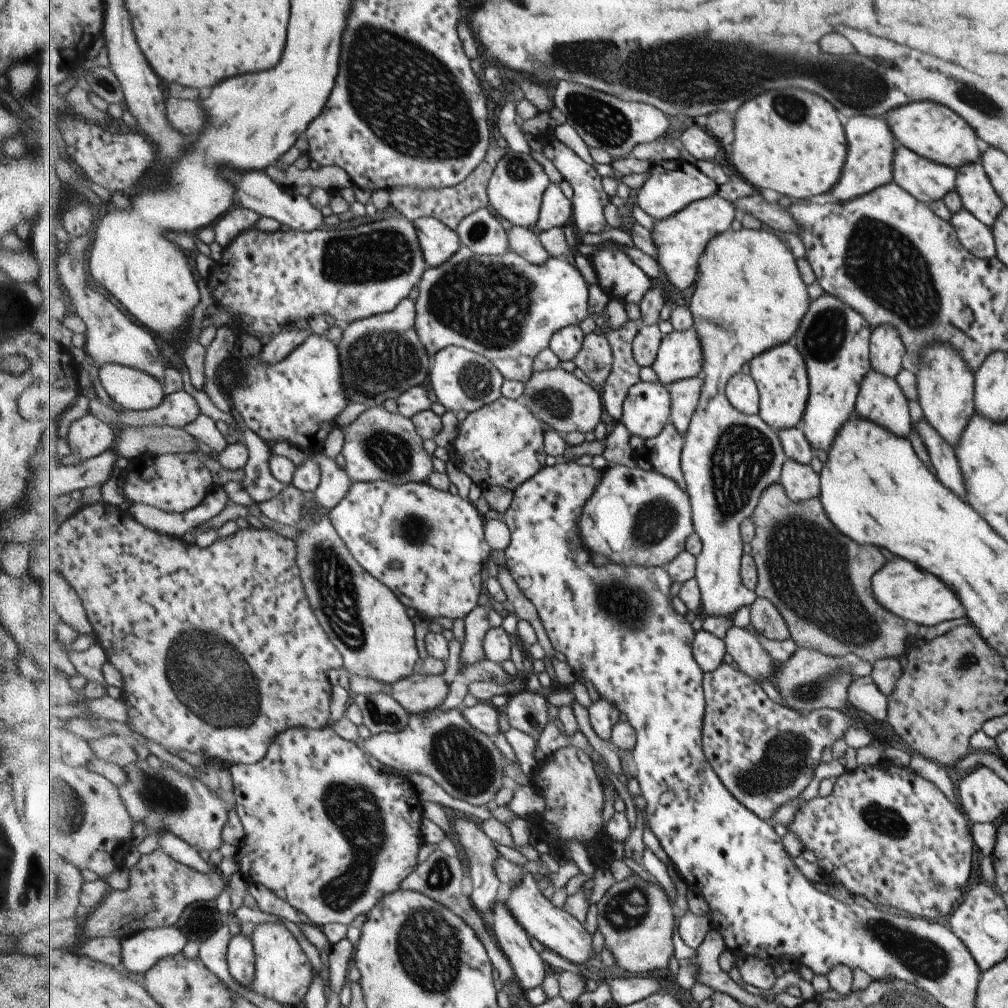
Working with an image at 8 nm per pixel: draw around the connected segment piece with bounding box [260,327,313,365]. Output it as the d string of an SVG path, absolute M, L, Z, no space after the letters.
M285 328L281 335L275 336L273 340L264 345L260 352L260 360L265 365L276 365L282 363L298 346L301 346L309 335L313 333L307 330L289 330Z

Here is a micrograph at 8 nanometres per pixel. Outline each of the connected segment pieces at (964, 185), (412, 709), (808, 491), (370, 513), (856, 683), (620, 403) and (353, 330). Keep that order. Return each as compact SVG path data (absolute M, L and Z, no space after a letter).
M979 160L969 164L963 164L962 167L956 168L955 172L954 191L959 195L962 207L968 210L971 216L974 216L979 222L990 228L994 223L994 218L999 214L1004 204L986 177L982 164Z
M416 671L406 679L393 683L389 688L393 698L414 716L439 709L450 694L450 684L441 675L426 675Z
M789 459L782 470L781 484L794 501L804 501L821 494L821 476L811 466Z
M378 480L368 483L356 482L351 487L348 495L334 509L329 510L327 514L332 520L338 535L345 541L347 548L350 548L351 554L359 561L359 564L362 564L363 568L366 568L367 572L370 572L377 580L391 588L406 607L414 608L419 614L423 614L423 617L427 616L427 620L443 616L443 618L447 617L456 621L458 618L465 619L479 604L477 600L481 596L481 588L483 588L484 583L483 578L481 578L483 564L489 562L493 552L488 540L485 540L485 522L483 522L483 516L479 514L479 511L476 506L469 502L469 499L465 500L458 493L453 494L450 490L439 490L431 483L411 481L407 484L393 484L391 481Z
M856 678L849 682L846 690L847 705L869 714L875 720L885 720L885 695L875 686L873 679Z
M630 320L621 330L609 328L605 335L614 352L614 365L601 392L605 412L611 416L612 423L623 418L624 403L631 387L641 381L642 366L635 360L634 340L639 334L641 324Z
M407 297L395 310L351 323L343 332L338 347L344 368L344 383L350 402L359 402L371 407L381 407L389 399L398 399L404 392L417 385L428 384L432 360L416 327L417 309L415 300Z

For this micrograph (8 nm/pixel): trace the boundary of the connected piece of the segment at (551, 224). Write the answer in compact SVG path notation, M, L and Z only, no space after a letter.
M550 184L543 197L542 212L535 226L537 232L551 230L555 227L565 227L573 222L574 208L563 190L557 184Z

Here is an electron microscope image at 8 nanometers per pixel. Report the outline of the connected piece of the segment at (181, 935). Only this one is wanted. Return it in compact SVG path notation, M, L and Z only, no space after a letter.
M178 925L147 929L122 940L122 964L131 972L145 974L164 956L181 952L189 937Z

